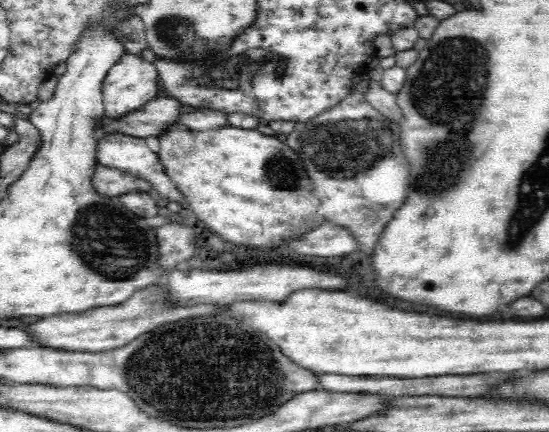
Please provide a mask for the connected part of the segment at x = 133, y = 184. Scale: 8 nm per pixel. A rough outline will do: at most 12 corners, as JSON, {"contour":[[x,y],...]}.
{"contour":[[96,165],[92,184],[114,197],[134,192],[155,195],[148,180]]}

